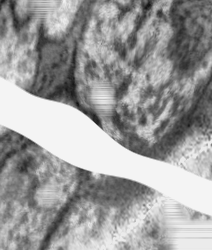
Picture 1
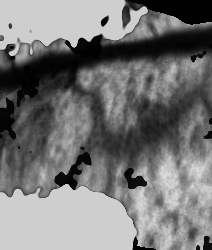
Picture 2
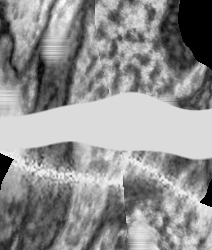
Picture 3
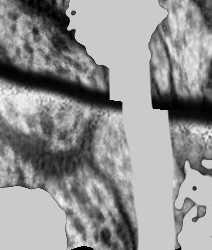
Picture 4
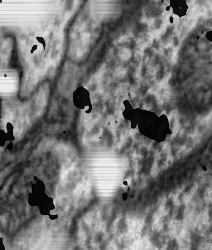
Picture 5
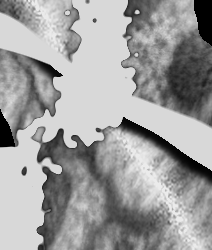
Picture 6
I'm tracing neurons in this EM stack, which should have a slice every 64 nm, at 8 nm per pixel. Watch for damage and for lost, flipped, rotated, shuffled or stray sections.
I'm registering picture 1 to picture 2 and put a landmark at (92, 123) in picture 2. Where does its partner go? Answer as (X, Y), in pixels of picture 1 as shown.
(80, 185)

